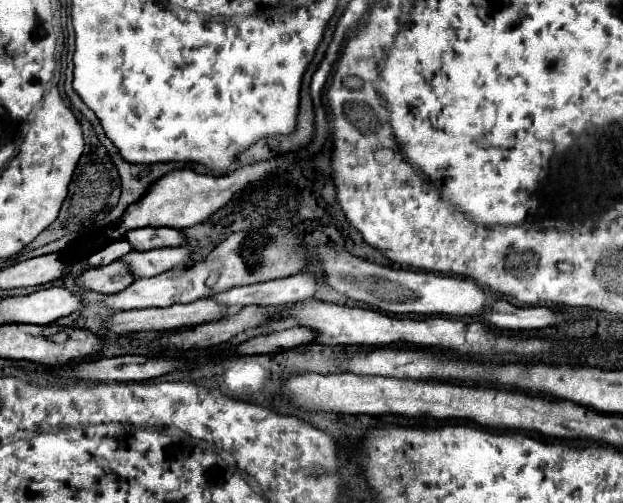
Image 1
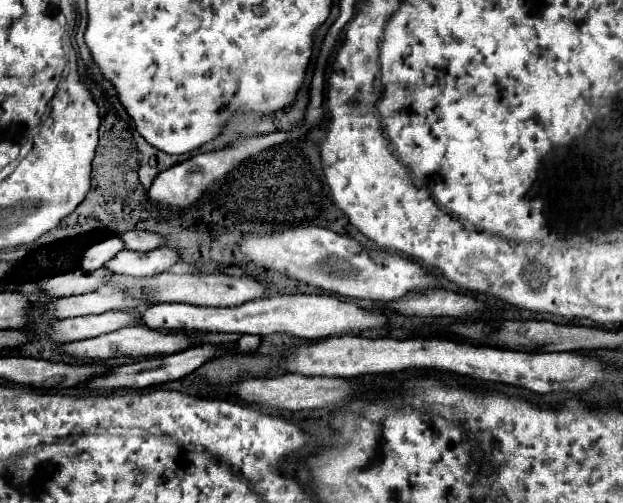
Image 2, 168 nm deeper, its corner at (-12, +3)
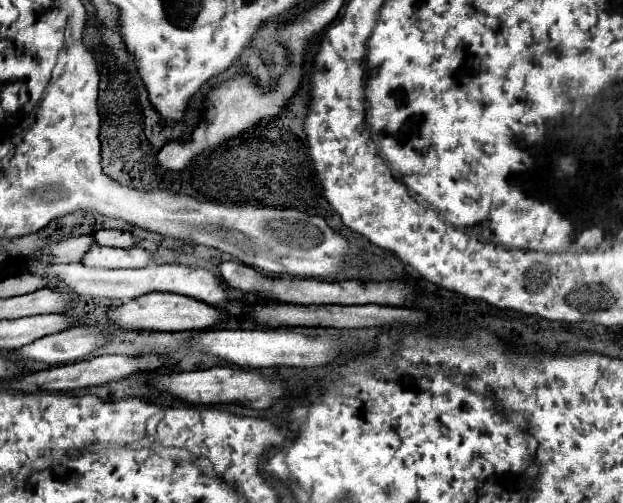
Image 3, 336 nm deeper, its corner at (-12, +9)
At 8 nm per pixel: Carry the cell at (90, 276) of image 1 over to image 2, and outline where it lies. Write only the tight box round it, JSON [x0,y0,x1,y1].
[44,268,112,296]

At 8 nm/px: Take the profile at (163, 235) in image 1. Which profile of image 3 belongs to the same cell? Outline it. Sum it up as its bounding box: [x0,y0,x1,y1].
[92,230,134,248]

